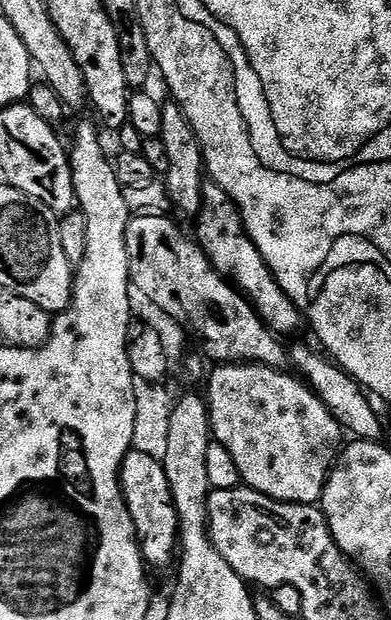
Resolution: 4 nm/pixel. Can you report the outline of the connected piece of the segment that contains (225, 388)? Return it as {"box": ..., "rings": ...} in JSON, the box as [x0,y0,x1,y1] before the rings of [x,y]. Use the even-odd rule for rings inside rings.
{"box":[206,361,346,504],"rings":[[[249,361],[220,363],[213,367],[216,368],[212,376],[211,371],[207,376],[206,390],[208,411],[212,415],[212,433],[215,442],[230,449],[243,486],[253,487],[255,491],[288,503],[319,504],[324,487],[328,484],[328,474],[336,466],[346,439],[345,432],[330,409],[312,392],[307,382],[301,381],[295,374],[287,375],[287,370],[279,367],[266,367],[263,363]]]}

